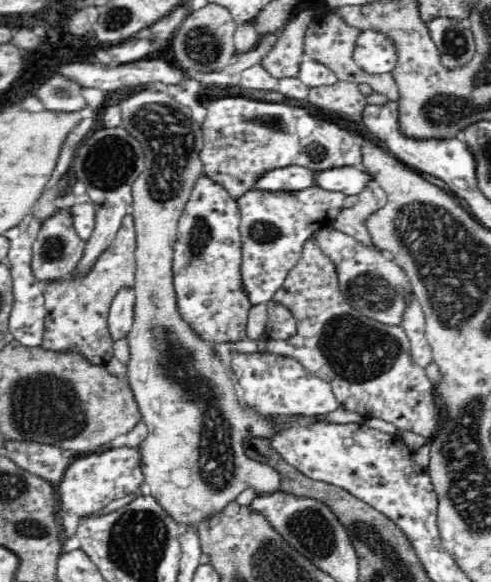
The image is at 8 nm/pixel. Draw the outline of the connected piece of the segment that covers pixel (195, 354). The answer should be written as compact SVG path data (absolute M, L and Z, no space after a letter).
M143 89L143 91L131 91L131 95L127 99L121 99L120 105L122 111L121 126L125 128L133 137L137 138L143 146L145 154L145 169L143 173L133 183L133 203L132 203L132 218L134 219L134 230L136 231L136 248L134 254L136 255L136 272L134 275L134 290L136 296L136 303L134 308L134 319L131 329L127 334L127 343L129 344L129 365L127 365L127 372L125 379L127 379L132 396L135 398L137 409L140 413L140 419L143 419L143 423L148 427L147 438L140 443L139 447L142 450L142 465L141 469L144 475L144 481L146 483L146 491L149 492L155 500L159 502L179 522L181 525L198 524L199 520L205 517L209 517L212 513L219 511L227 502L233 501L236 497L243 492L246 488L251 487L257 493L258 496L264 494L270 494L279 490L281 487L281 474L275 466L267 463L261 463L251 459L246 452L245 445L249 440L271 440L275 437L283 426L273 422L271 418L266 418L249 411L248 407L242 401L239 401L237 393L235 392L235 383L231 379L231 373L227 371L225 363L221 361L221 357L217 355L217 351L207 343L205 339L199 336L199 333L183 319L182 314L179 312L177 294L174 288L173 279L173 261L174 261L174 245L177 241L177 220L185 207L188 200L193 183L199 174L203 173L202 163L199 159L199 150L203 147L203 138L201 135L201 125L192 119L191 108L180 105L170 97L168 92L165 91L149 91L149 89Z

